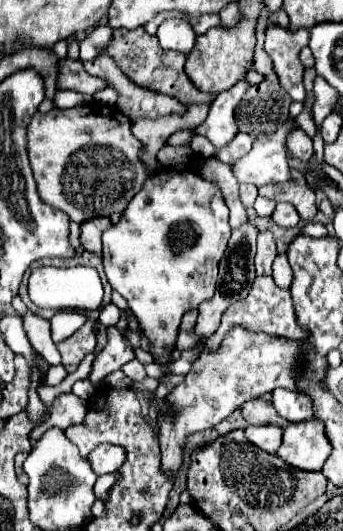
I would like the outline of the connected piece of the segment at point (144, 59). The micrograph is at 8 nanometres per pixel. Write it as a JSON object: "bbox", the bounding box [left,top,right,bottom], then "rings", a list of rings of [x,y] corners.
{"bbox":[105,28,215,106],"rings":[[[121,28],[121,30],[115,30],[113,32],[113,42],[107,46],[105,52],[111,54],[113,60],[119,64],[119,68],[123,70],[123,74],[129,76],[129,80],[133,80],[141,88],[149,88],[153,92],[173,96],[185,106],[189,106],[189,104],[211,104],[215,100],[215,94],[207,94],[207,92],[197,90],[191,84],[191,80],[187,78],[187,74],[183,70],[185,54],[173,52],[173,50],[163,50],[159,46],[157,36],[147,34],[145,28],[137,28],[137,30]]]}

